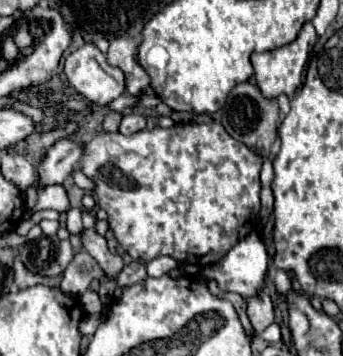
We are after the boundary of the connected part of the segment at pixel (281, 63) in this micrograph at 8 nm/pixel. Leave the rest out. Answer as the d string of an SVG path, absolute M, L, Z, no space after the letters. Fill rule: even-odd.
M308 22L298 38L286 46L280 46L276 50L268 50L268 52L262 52L262 54L252 54L250 62L254 66L254 80L256 80L256 86L260 88L260 92L264 94L264 98L278 98L280 94L286 94L288 98L294 94L294 90L300 86L302 82L302 70L304 70L304 64L308 60L308 54L312 50L312 46L316 44L316 32L314 32L314 26Z

